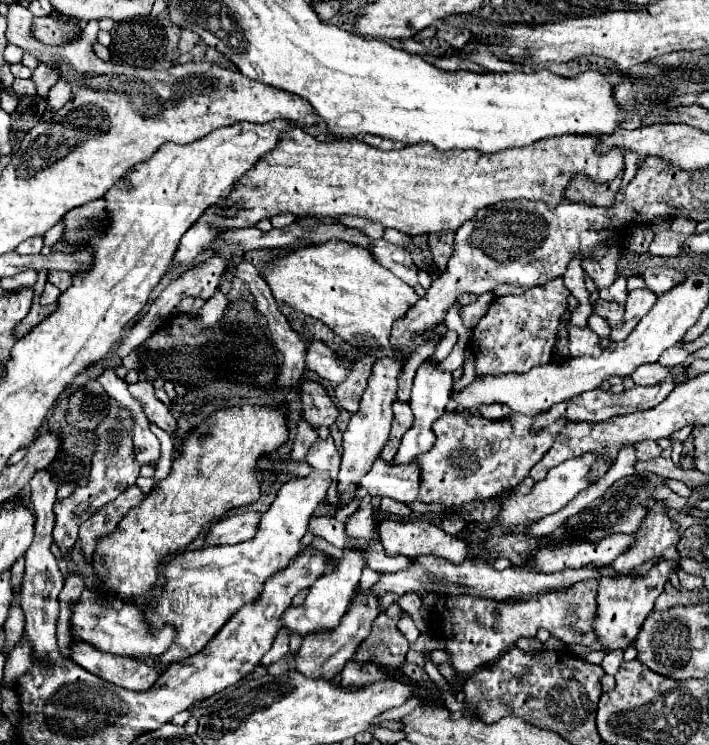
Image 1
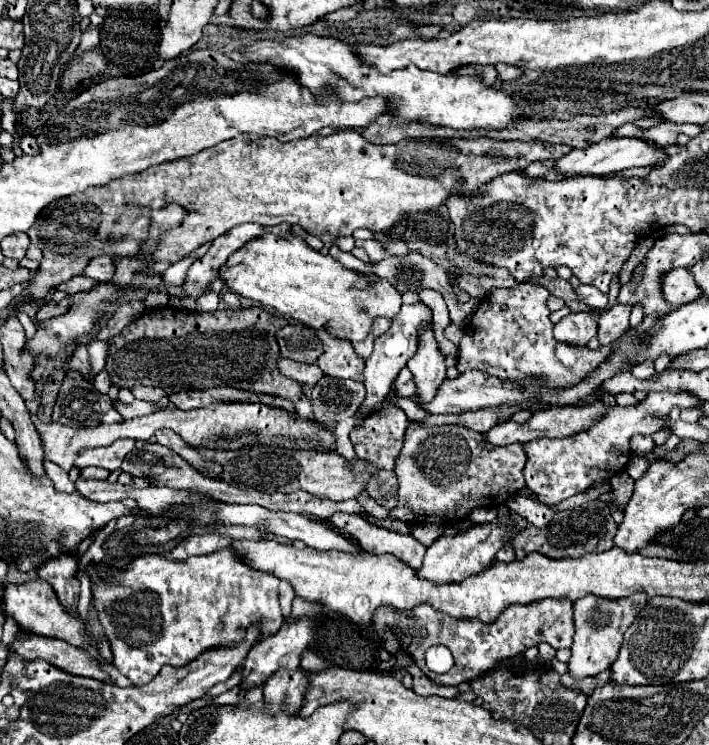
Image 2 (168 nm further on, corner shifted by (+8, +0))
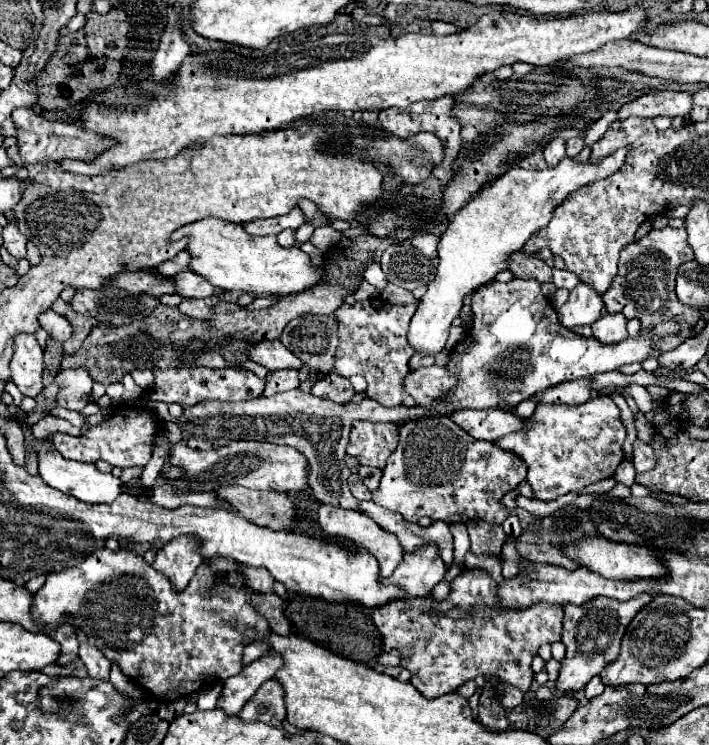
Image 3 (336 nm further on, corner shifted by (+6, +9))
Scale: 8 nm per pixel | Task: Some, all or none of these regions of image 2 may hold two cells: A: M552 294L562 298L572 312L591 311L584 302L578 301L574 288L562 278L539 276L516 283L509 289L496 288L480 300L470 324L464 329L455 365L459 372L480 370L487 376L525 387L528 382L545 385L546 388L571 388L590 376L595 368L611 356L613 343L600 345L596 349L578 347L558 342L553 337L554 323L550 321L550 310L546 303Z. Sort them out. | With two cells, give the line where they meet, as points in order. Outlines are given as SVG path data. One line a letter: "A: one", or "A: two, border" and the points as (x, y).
A: two, border (526, 282), (543, 285), (551, 293)

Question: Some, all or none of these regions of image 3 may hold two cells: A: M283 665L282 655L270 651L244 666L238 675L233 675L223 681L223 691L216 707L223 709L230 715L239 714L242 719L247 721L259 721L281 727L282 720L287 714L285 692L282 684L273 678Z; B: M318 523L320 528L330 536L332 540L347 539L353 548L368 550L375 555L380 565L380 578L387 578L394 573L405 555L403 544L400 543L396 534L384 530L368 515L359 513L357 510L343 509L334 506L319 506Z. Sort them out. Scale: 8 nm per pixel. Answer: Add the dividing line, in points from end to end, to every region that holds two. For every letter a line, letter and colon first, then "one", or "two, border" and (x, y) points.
A: two, border (272, 678), (268, 678), (257, 689), (243, 705), (239, 713)
B: one

